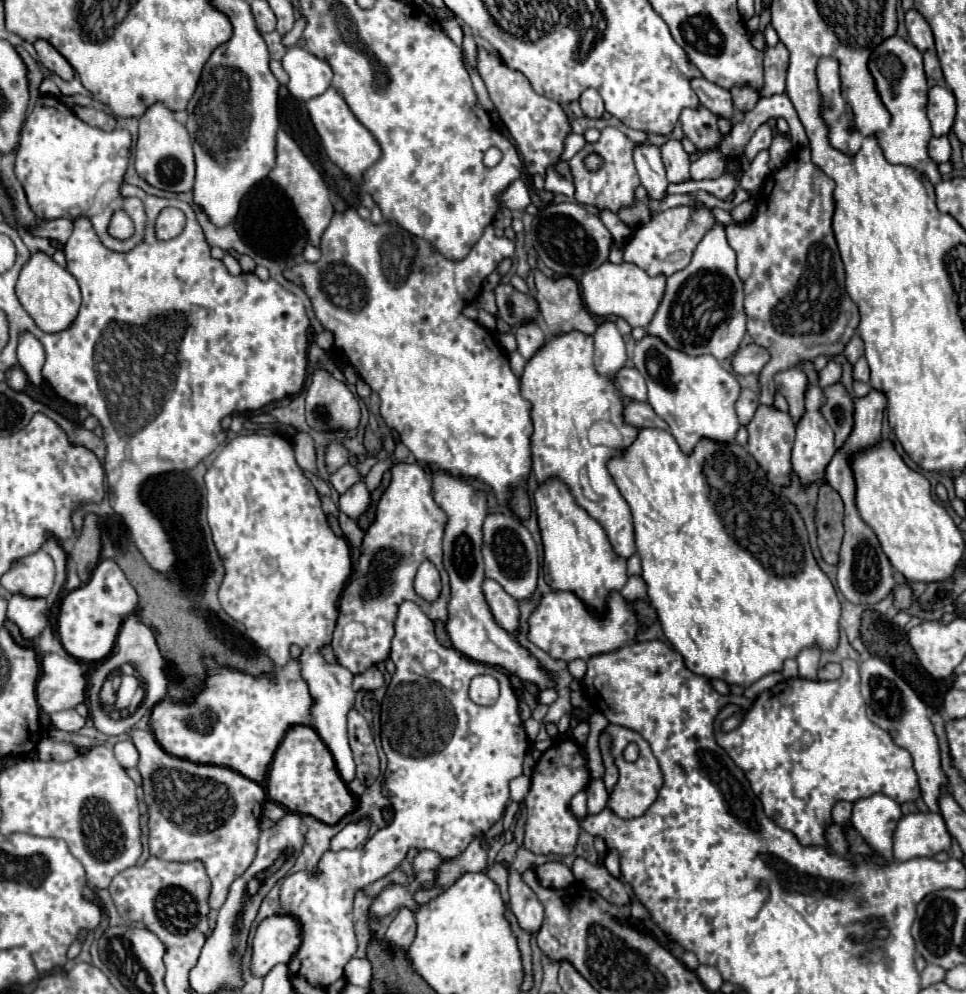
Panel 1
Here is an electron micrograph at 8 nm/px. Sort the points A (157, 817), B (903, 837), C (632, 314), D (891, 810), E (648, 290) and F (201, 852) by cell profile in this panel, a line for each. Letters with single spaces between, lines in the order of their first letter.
A F
B
C E
D

